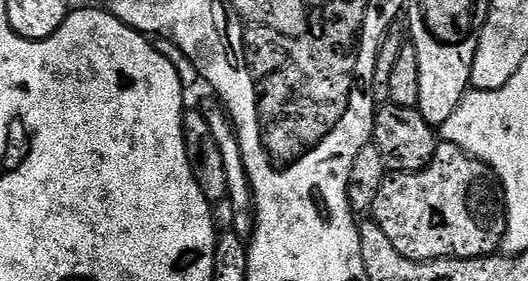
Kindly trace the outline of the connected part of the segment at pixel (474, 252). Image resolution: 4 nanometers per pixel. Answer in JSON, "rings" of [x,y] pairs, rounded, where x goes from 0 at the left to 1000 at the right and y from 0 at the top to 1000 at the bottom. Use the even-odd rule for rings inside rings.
{"rings":[[[843,502],[826,516],[824,562],[801,605],[748,612],[727,633],[701,758],[722,826],[737,840],[744,883],[784,932],[818,932],[824,918],[920,918],[951,879],[953,836],[960,829],[956,719],[930,594],[894,562],[871,520]]]}

